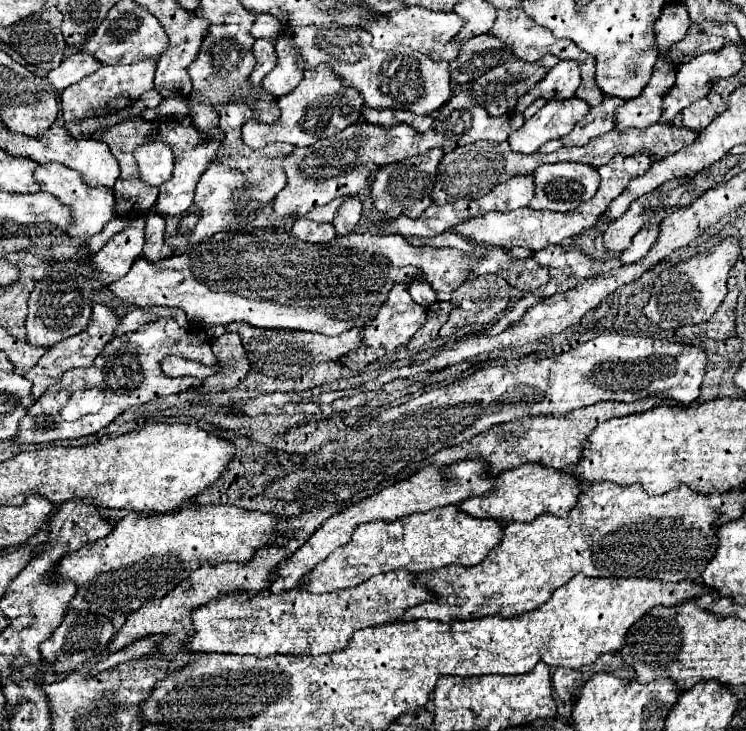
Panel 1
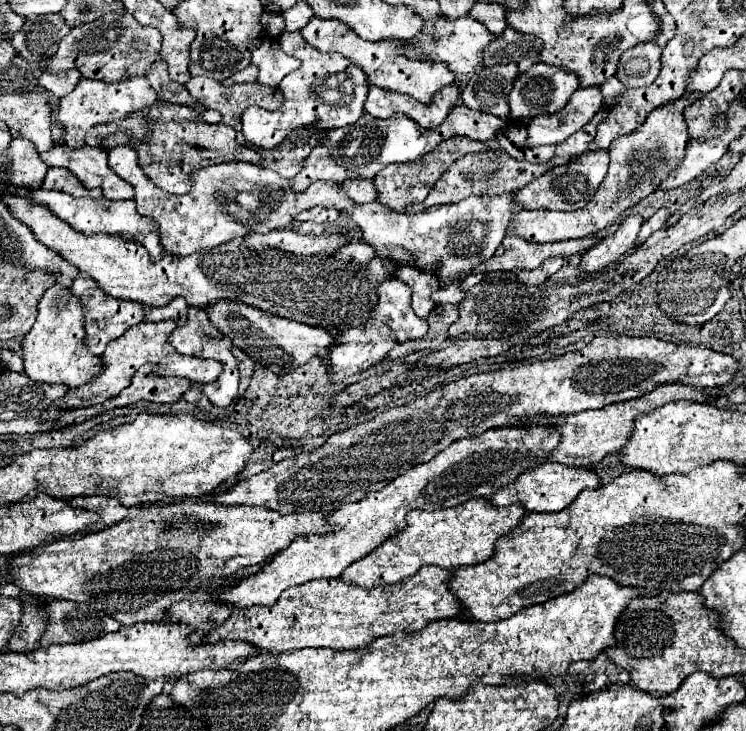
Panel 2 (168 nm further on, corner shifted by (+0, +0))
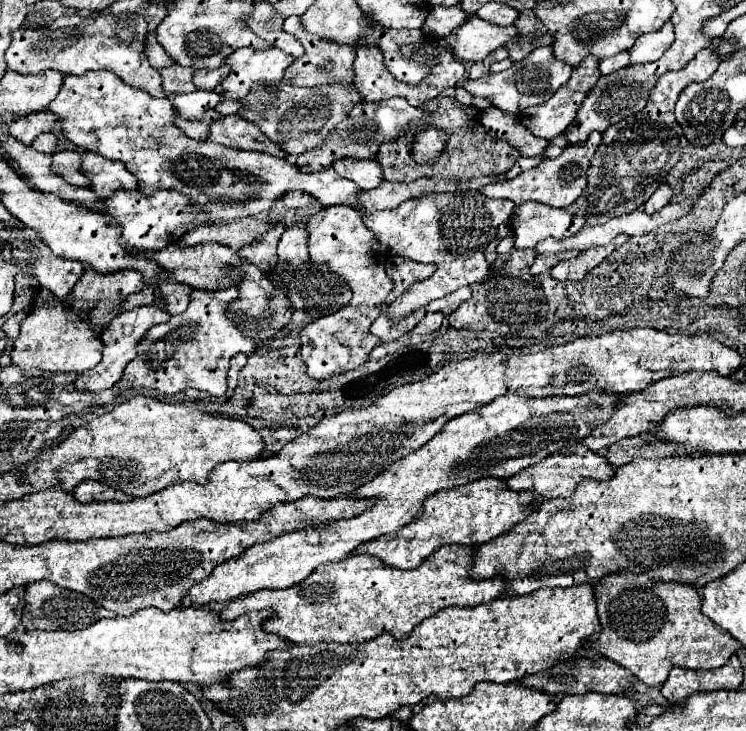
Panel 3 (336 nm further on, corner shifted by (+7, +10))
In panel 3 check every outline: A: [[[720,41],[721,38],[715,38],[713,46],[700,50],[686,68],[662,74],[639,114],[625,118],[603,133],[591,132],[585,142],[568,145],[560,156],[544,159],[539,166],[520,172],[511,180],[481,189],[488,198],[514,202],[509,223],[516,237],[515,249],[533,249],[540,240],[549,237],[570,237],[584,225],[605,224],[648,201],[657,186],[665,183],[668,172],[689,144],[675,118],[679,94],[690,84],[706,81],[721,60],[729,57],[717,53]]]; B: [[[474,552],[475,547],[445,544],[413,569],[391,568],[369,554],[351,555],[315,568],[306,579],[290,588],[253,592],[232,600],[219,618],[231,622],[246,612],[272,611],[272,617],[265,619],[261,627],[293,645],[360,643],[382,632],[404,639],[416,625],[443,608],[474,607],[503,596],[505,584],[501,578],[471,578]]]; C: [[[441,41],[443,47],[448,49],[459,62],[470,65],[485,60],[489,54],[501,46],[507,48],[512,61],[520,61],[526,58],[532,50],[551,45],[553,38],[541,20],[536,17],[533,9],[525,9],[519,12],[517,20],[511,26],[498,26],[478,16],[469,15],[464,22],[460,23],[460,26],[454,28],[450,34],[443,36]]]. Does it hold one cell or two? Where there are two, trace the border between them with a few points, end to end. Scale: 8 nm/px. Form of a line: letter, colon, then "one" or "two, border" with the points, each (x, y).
A: two, border (602, 133), (586, 172), (586, 185), (573, 202), (564, 207), (533, 200), (515, 205)
B: one
C: two, border (512, 25), (515, 27), (516, 37), (504, 46)

